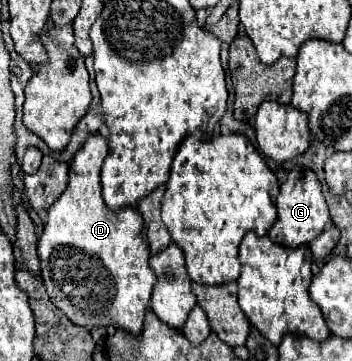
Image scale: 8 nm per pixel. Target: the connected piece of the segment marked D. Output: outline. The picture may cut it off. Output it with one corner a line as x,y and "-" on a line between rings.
90,134
82,148
76,152
68,172
68,186
60,194
60,198
48,208
44,232
38,240
38,258
42,264
40,276
52,304
60,308
70,318
70,322
76,322
86,330
94,326
116,326
132,334
140,334
144,312
150,306
150,294
156,278
148,264
150,248
144,238
142,214
132,206
126,206
122,210
110,210
102,200
100,166
106,154
108,142
100,134

